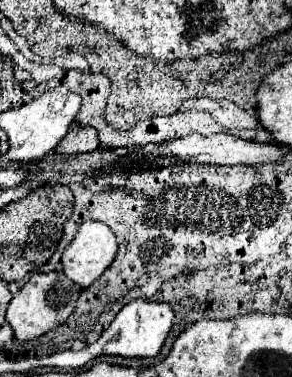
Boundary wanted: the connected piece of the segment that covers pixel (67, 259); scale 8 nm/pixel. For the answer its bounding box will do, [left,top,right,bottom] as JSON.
[62,221,118,289]

